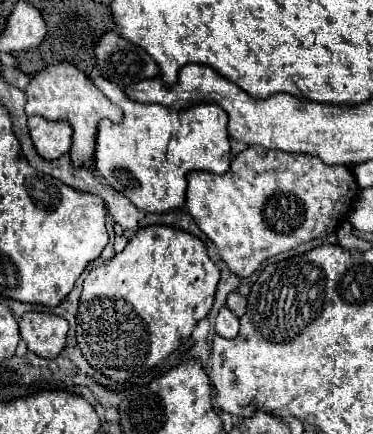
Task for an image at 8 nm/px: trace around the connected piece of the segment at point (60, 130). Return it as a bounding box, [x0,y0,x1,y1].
[28,116,72,160]

